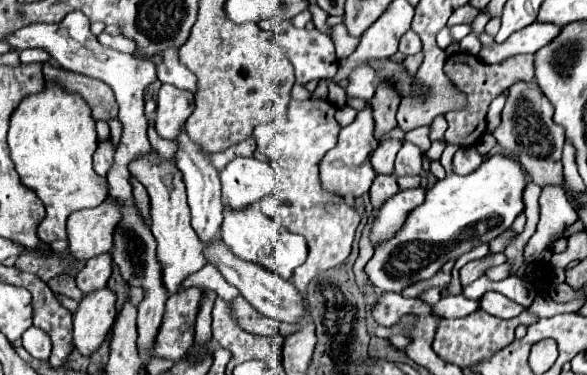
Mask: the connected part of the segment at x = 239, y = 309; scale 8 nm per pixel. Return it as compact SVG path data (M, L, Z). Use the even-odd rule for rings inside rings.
M238 296L236 300L232 300L232 308L234 308L234 318L238 320L238 324L242 328L246 328L252 334L260 334L260 336L286 336L290 332L294 332L294 324L286 324L286 322L278 322L272 318L266 318L262 314L258 314L250 304L246 304L246 300L242 296Z

